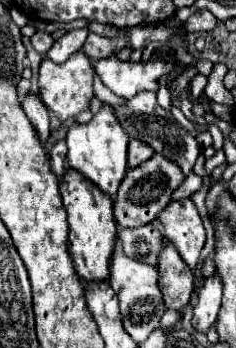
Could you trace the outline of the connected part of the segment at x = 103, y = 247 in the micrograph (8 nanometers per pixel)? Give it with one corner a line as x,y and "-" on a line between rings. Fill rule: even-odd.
66,170
60,178
60,194
68,212
68,252
74,260
74,268
84,282
104,282
108,278
108,262
116,238
116,222
112,216
112,200
106,192
98,190
92,182
86,182
82,174

